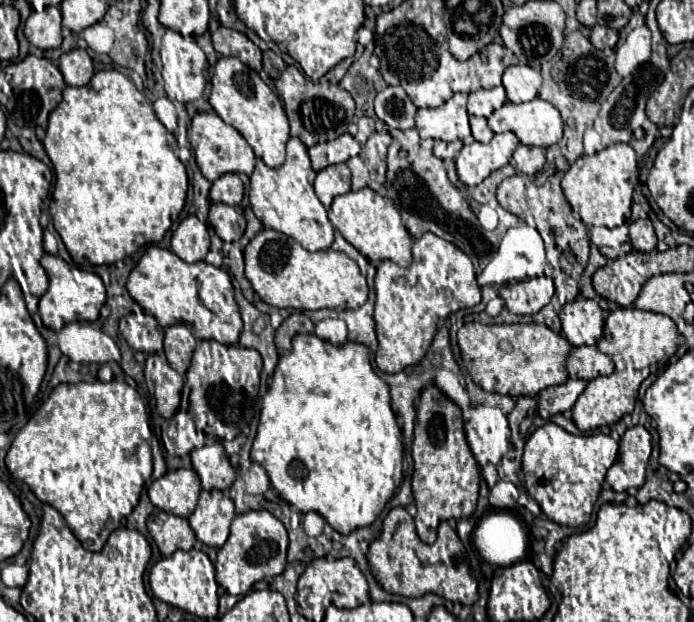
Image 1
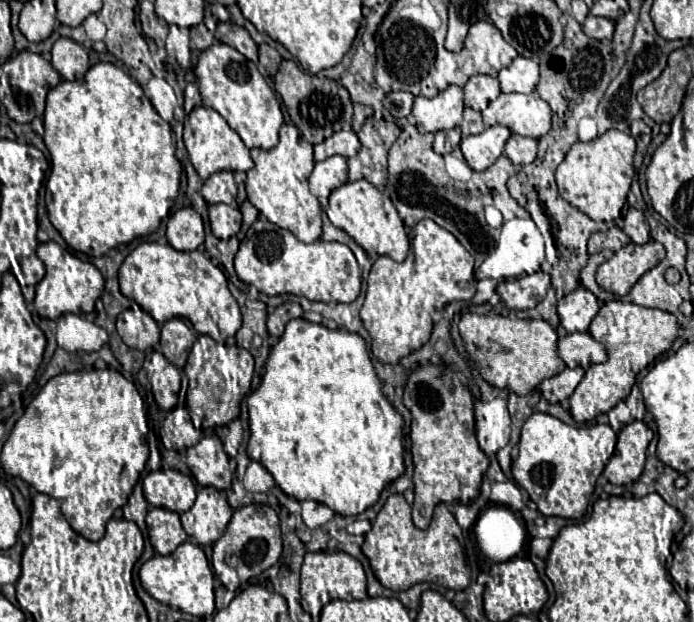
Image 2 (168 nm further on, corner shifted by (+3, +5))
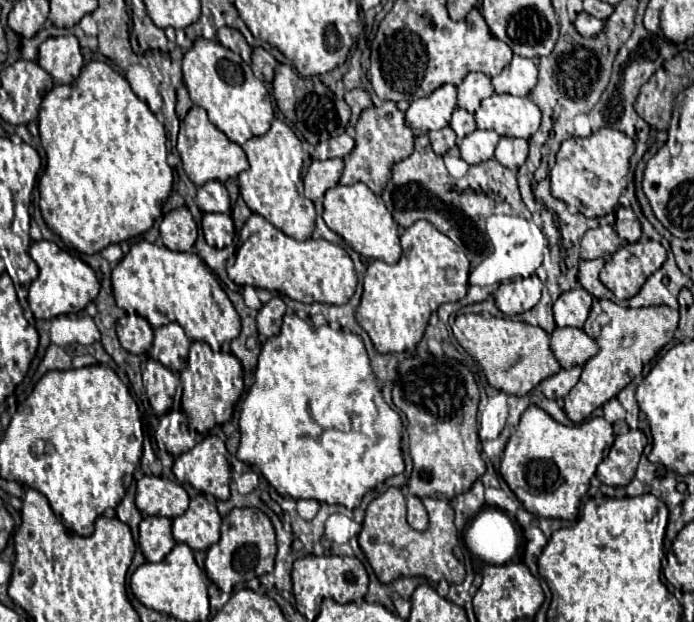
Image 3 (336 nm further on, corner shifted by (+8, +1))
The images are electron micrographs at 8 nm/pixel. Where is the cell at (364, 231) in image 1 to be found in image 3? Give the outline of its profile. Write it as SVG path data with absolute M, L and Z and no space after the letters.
M364 183L356 185L336 185L324 195L324 221L326 225L338 233L356 253L366 259L380 259L386 263L396 263L402 255L398 225L394 223L390 211L384 201L374 195Z

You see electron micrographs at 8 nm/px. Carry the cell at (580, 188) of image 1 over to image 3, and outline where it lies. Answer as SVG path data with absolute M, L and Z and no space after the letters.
M598 129L590 137L570 137L562 143L556 165L550 171L552 195L566 205L574 205L586 217L604 217L614 211L618 197L626 189L626 175L634 141L618 129Z

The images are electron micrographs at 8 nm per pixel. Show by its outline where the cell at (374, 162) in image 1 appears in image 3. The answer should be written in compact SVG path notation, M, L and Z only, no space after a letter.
M386 101L380 107L368 107L360 113L358 123L354 125L354 141L356 147L348 157L344 157L344 173L340 183L342 185L354 185L354 183L366 183L376 195L382 193L386 183L392 179L392 165L396 161L406 159L414 149L414 131L406 127L404 113L396 109L396 103Z

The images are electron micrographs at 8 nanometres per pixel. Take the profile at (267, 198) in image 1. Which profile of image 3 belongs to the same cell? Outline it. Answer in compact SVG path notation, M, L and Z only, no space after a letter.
M274 119L266 135L248 139L242 145L242 149L248 155L248 163L250 163L250 169L238 175L240 195L244 197L246 205L254 213L266 217L282 233L298 241L308 239L314 231L316 211L314 211L314 203L304 197L304 185L302 185L304 151L300 139L282 119Z

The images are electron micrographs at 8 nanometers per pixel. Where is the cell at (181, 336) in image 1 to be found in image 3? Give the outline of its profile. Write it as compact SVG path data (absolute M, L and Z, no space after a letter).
M172 323L154 329L154 340L148 356L154 361L160 361L172 373L180 373L186 367L188 349L190 349L190 339L186 337L184 329Z

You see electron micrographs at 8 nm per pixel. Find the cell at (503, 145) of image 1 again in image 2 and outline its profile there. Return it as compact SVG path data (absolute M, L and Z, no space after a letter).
M495 125L479 135L465 137L461 141L461 153L473 171L485 171L501 157L509 137L511 137L509 129Z

